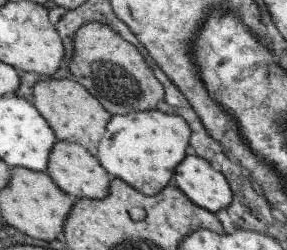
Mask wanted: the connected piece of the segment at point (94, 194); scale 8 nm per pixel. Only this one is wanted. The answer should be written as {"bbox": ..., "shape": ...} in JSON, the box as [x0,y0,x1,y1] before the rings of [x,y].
{"bbox":[46,140,109,199],"shape":[[[57,140],[51,148],[46,174],[54,181],[54,184],[74,199],[87,198],[98,199],[107,195],[109,192],[108,174],[100,168],[98,160],[88,154],[88,151],[74,142]]]}

